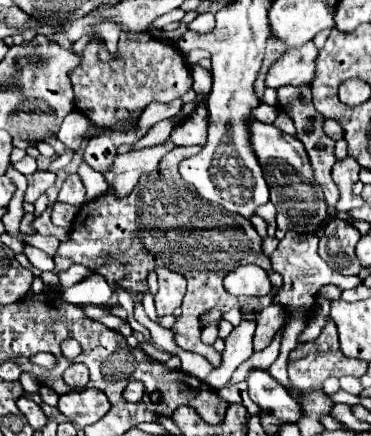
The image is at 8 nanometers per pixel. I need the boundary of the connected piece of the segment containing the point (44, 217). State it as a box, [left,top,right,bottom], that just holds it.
[32,206,68,240]

